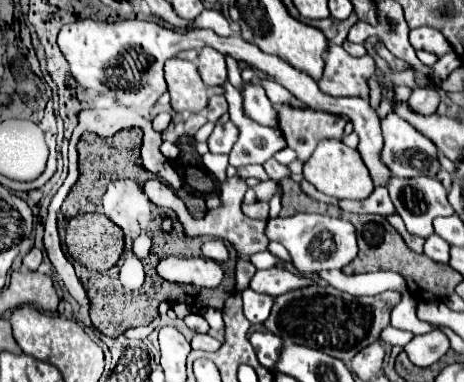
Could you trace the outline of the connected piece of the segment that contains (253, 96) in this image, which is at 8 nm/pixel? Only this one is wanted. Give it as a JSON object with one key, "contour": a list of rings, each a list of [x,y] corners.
{"contour":[[[245,83],[243,89],[243,109],[249,117],[265,127],[277,127],[277,111],[273,111],[273,103],[269,101],[265,89],[261,85]]]}

